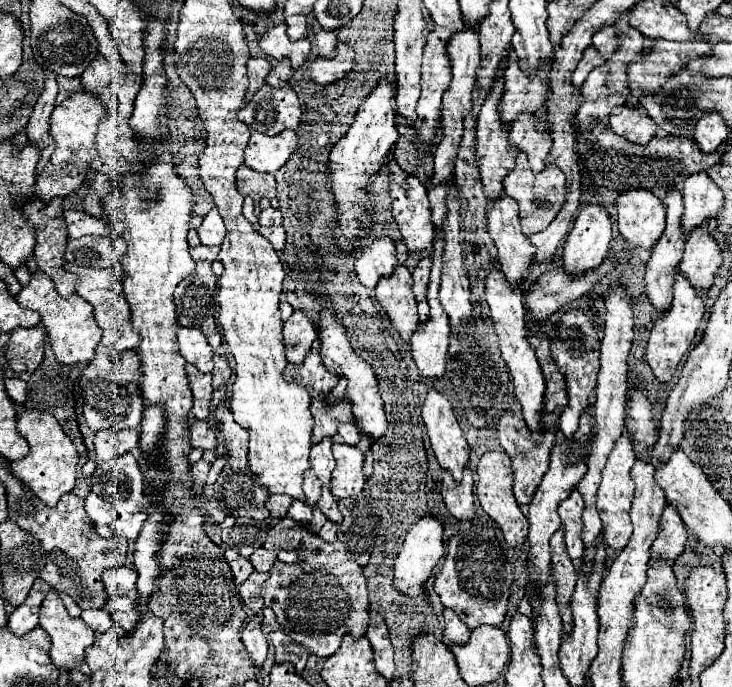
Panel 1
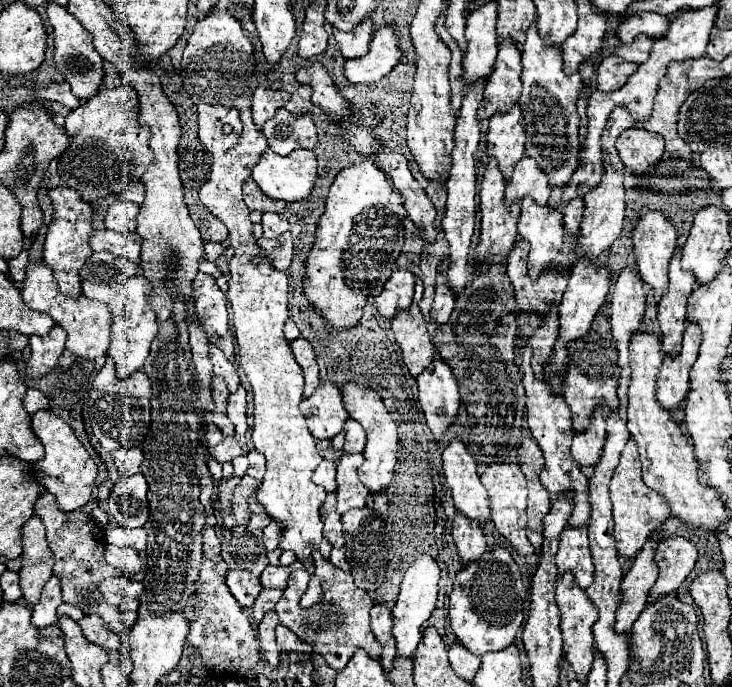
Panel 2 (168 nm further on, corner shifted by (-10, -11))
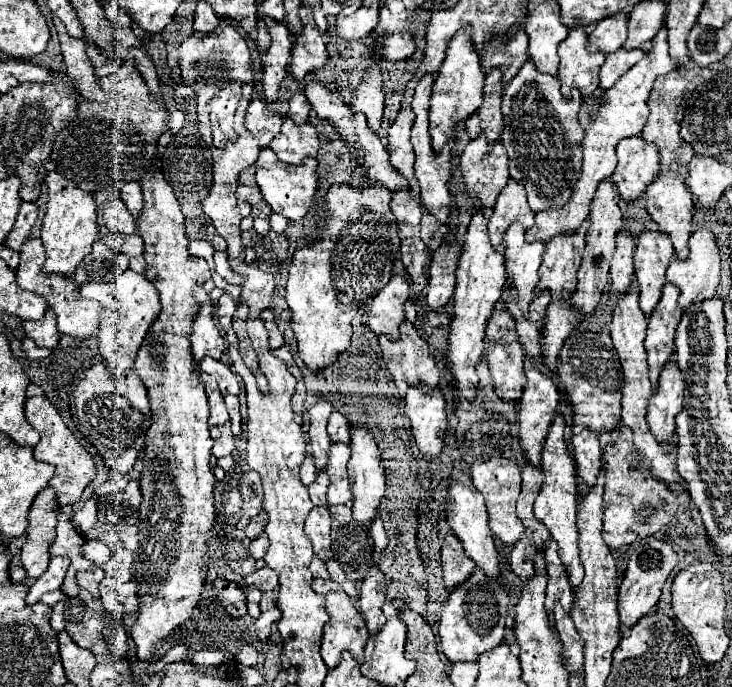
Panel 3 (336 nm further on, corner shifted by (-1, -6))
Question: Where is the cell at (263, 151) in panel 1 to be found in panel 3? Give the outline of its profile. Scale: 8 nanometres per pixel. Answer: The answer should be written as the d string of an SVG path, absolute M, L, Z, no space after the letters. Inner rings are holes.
M265 148L259 152L259 160L257 160L257 184L261 188L265 202L271 206L275 214L285 216L289 222L301 222L309 212L315 210L313 196L319 190L317 160L309 158L305 166L285 166L285 162L281 162L271 148Z

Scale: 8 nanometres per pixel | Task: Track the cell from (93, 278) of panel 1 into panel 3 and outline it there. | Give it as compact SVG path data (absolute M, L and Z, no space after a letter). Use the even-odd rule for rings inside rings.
M125 270L115 282L109 284L93 284L87 282L81 286L81 296L89 300L97 300L101 304L101 324L99 324L99 352L105 358L113 378L119 378L123 372L133 368L139 346L145 340L153 320L157 318L161 304L155 286L133 270Z

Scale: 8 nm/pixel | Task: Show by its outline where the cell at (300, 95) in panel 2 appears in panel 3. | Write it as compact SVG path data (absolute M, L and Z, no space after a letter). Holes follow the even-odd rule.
M303 92L295 94L291 100L289 100L289 118L297 124L305 124L309 120L309 112L311 112L311 106L305 98Z

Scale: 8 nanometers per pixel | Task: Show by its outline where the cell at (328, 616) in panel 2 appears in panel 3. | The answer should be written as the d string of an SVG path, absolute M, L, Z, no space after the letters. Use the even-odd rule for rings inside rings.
M315 578L313 580L313 590L323 594L325 596L325 602L327 602L327 612L329 612L329 622L325 626L325 636L323 636L323 642L321 642L321 656L323 656L323 662L329 666L329 668L335 668L339 662L341 662L341 654L347 650L353 654L353 658L363 664L365 662L365 656L363 656L363 646L369 638L369 630L367 630L367 624L363 622L361 614L355 610L353 602L349 600L349 596L345 594L345 590L335 584L333 580L321 580L321 578Z

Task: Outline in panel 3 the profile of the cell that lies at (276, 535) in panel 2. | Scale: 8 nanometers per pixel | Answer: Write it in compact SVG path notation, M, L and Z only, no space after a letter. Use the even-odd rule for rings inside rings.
M263 534L261 538L257 538L257 540L251 542L249 552L251 552L251 556L253 556L255 560L259 560L259 558L263 558L263 556L267 554L267 548L269 548L269 538Z

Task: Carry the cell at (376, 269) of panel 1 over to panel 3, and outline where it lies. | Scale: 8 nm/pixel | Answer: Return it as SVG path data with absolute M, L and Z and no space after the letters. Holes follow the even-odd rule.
M393 276L385 288L377 292L369 306L367 326L377 336L385 334L389 340L399 338L399 324L405 320L405 302L409 300L409 282L403 276Z

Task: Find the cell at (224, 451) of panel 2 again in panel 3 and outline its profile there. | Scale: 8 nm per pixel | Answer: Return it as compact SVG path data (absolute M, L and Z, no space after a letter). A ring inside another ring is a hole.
M223 424L223 426L213 426L211 428L211 438L213 438L213 448L211 452L221 458L221 456L227 456L227 454L233 454L233 436L231 436L231 428L229 424Z

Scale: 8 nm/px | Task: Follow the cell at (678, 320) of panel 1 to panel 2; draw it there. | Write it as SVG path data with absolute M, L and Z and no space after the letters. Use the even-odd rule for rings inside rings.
M690 321L684 331L682 351L678 355L666 355L662 369L658 373L656 397L664 409L676 409L680 401L686 399L690 389L690 369L698 357L698 347L702 341L702 331L698 323Z

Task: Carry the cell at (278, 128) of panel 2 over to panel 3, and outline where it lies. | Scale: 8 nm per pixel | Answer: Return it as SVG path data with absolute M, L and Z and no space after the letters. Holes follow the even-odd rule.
M285 120L281 132L269 144L277 158L285 164L303 164L307 158L315 158L319 150L319 132L313 124L295 124L293 120Z

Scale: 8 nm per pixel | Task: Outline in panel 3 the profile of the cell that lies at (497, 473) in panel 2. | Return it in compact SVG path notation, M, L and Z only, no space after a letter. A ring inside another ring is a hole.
M491 458L483 464L473 464L471 474L473 474L475 488L485 496L491 532L501 542L515 544L523 534L523 526L521 526L521 522L517 522L517 516L515 516L515 502L517 502L517 496L521 490L521 472L519 472L517 462L507 460L507 458Z

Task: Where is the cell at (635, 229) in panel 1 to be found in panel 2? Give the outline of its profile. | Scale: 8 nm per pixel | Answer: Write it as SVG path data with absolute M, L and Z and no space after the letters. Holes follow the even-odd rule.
M648 211L642 215L632 231L632 243L634 243L634 255L636 255L636 265L642 275L642 281L648 283L654 289L656 297L662 297L666 287L668 287L668 263L670 257L676 249L676 229L674 225L664 217L660 211Z

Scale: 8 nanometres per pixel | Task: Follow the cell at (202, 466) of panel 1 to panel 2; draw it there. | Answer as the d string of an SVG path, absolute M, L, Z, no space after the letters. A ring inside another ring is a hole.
M237 476L230 477L230 479L220 479L218 481L218 497L220 497L222 515L231 515L231 499L234 488L239 484L240 478Z

